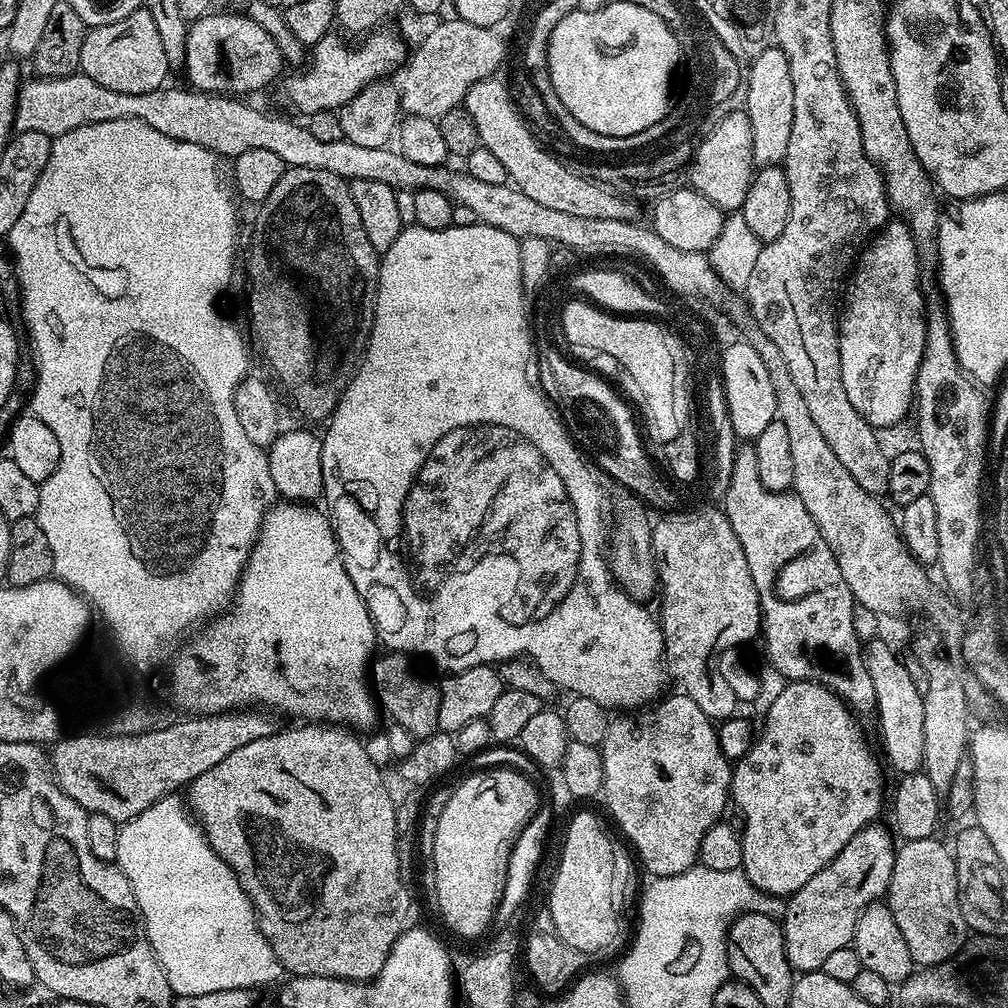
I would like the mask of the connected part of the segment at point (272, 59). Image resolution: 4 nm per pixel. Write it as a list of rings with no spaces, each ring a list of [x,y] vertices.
[[[216,10],[188,25],[182,72],[188,75],[187,83],[197,92],[244,98],[247,92],[260,92],[276,79],[277,83],[285,68],[278,42],[274,42],[274,38],[248,16],[230,16]]]

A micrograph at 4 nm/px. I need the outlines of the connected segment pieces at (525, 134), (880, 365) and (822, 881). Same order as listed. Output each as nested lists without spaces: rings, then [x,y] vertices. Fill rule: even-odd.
[[[493,75],[474,82],[463,98],[464,111],[470,114],[470,118],[474,118],[474,126],[478,126],[480,147],[490,150],[490,154],[498,157],[498,162],[506,166],[509,181],[522,194],[526,194],[526,198],[534,198],[534,202],[550,206],[550,210],[578,214],[578,218],[596,218],[596,214],[592,214],[592,202],[606,202],[608,198],[612,198],[613,189],[603,183],[579,177],[568,164],[566,166],[558,157],[551,156],[532,137],[531,130],[524,125],[523,118],[512,105],[512,96],[508,93],[507,86],[498,79]]]
[[[900,218],[889,219],[879,229],[875,239],[859,253],[854,268],[842,300],[842,311],[838,316],[842,386],[846,386],[846,394],[850,397],[854,410],[858,410],[862,418],[866,418],[871,428],[883,430],[894,427],[908,411],[908,415],[913,411],[916,375],[926,342],[926,305],[919,277],[921,266],[916,255],[916,243],[907,223]]]
[[[873,822],[858,830],[830,866],[818,870],[802,890],[787,897],[782,908],[784,950],[797,973],[821,971],[831,952],[851,945],[862,910],[887,897],[898,844],[893,833],[885,828],[880,822]]]

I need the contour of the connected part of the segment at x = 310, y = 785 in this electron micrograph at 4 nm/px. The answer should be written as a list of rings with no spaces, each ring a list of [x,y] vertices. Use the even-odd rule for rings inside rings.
[[[302,722],[296,727],[277,730],[266,738],[254,738],[246,746],[234,750],[218,766],[206,770],[194,778],[186,789],[186,804],[201,832],[208,839],[208,845],[230,866],[238,878],[244,893],[250,898],[252,909],[256,912],[256,921],[260,933],[270,942],[278,958],[281,969],[292,976],[329,976],[349,982],[367,982],[375,978],[382,970],[382,962],[390,954],[394,942],[406,927],[404,919],[408,916],[408,892],[404,889],[405,877],[400,874],[398,850],[396,849],[396,810],[397,801],[392,801],[388,788],[384,785],[384,776],[378,765],[372,761],[370,753],[364,749],[359,735],[353,734],[347,727],[327,722]]]

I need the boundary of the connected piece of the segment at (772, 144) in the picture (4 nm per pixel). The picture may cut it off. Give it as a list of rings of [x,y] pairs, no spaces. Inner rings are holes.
[[[769,46],[750,61],[746,72],[750,132],[754,134],[752,163],[756,166],[776,166],[783,161],[786,146],[790,146],[790,130],[794,126],[794,81],[790,79],[790,62],[779,46]]]

